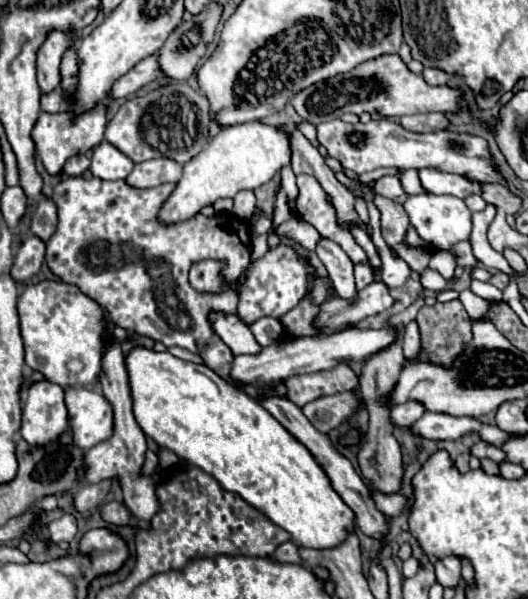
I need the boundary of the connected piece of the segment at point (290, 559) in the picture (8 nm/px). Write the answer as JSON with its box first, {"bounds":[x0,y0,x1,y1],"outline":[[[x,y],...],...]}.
{"bounds":[273,541,303,563],"outline":[[[291,541],[281,543],[281,545],[275,549],[273,559],[275,559],[275,561],[281,561],[281,563],[303,563],[303,561],[299,561],[299,549],[297,549]]]}

